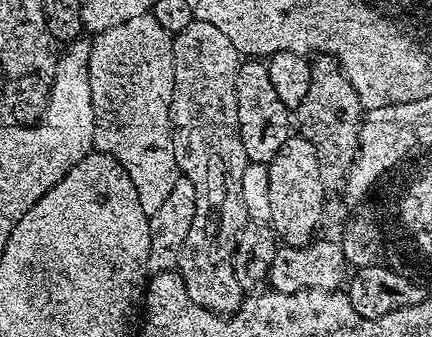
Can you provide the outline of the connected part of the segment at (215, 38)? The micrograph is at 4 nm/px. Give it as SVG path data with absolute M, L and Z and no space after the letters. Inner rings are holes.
M203 18L193 19L186 30L171 37L173 46L174 88L172 96L172 149L179 175L196 187L194 226L186 234L178 275L186 286L186 294L198 306L213 314L231 314L239 310L246 299L246 291L236 277L232 255L236 252L236 239L244 227L249 227L246 202L242 200L242 174L249 164L246 150L242 150L242 138L238 130L238 94L236 79L242 63L240 53L234 50L230 38L216 26L210 26Z

